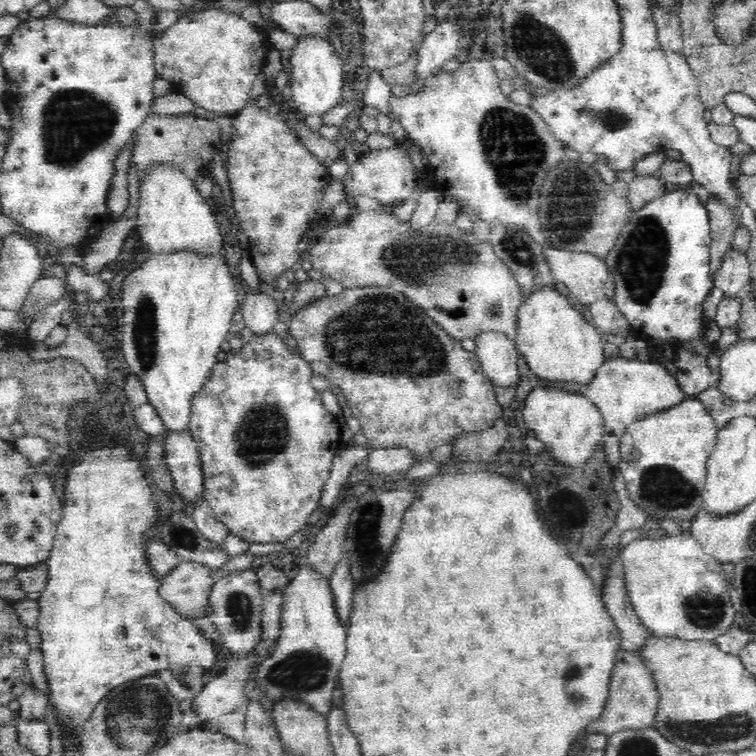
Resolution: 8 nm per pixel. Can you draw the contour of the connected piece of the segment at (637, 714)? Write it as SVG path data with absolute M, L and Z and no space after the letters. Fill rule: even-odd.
M620 649L617 652L609 686L609 698L601 718L594 721L592 726L586 728L589 734L605 734L606 736L626 728L644 728L654 722L655 701L658 695L654 690L654 679L642 662L640 655L635 651Z

